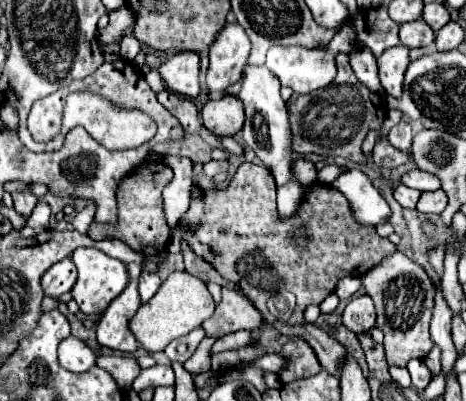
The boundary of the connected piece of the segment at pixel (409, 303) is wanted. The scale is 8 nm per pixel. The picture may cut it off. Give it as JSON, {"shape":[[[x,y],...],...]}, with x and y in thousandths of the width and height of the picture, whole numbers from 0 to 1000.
{"shape":[[[845,631],[828,641],[815,661],[798,666],[798,676],[777,686],[773,701],[807,761],[807,815],[824,830],[828,900],[837,910],[871,915],[880,895],[914,890],[914,880],[927,870],[918,815],[931,776],[936,711],[918,691],[910,666],[863,631]]]}

